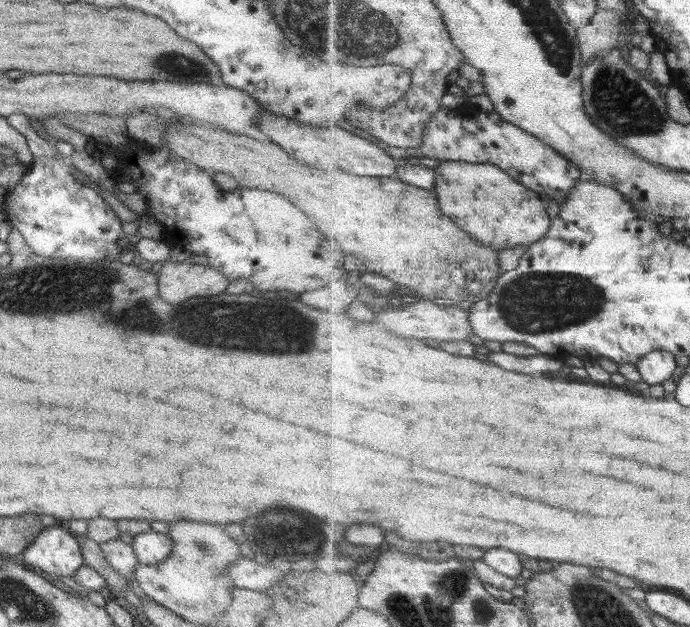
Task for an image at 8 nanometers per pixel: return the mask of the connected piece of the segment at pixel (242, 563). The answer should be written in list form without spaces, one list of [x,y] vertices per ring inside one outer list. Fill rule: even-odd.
[[[242,557],[229,565],[227,576],[238,588],[266,592],[266,589],[272,587],[270,584],[281,582],[285,572],[276,570],[270,564],[263,566],[250,558]]]

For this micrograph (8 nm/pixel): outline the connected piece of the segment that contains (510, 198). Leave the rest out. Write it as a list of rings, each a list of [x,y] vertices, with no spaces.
[[[442,161],[437,166],[438,176],[436,176],[436,188],[440,194],[439,201],[442,202],[442,208],[456,224],[470,232],[478,242],[492,246],[495,250],[504,250],[504,248],[518,248],[524,246],[529,248],[546,238],[553,225],[552,216],[548,214],[547,200],[543,195],[530,189],[516,180],[508,171],[501,169],[492,163],[472,164],[472,162]]]

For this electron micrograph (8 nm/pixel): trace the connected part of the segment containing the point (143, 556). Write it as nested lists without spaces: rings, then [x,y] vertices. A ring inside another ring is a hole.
[[[146,532],[138,534],[132,542],[141,566],[158,566],[172,553],[173,542],[168,534]]]

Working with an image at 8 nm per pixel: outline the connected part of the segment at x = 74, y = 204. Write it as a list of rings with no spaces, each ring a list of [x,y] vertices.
[[[50,155],[50,157],[35,157],[27,165],[27,171],[12,190],[8,190],[3,201],[6,219],[19,230],[30,250],[44,258],[70,258],[78,262],[94,262],[102,258],[119,258],[124,249],[116,242],[124,238],[122,221],[114,210],[106,203],[96,188],[86,186],[74,175],[76,168],[66,163],[66,157]]]

